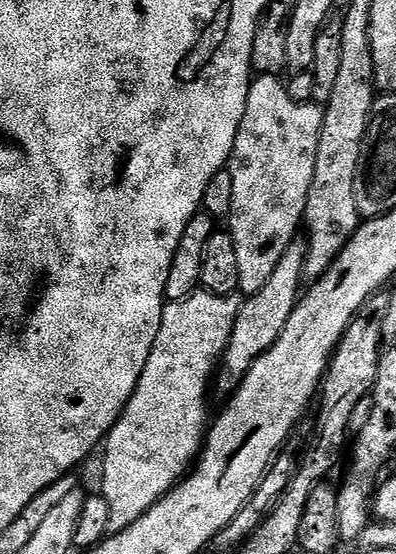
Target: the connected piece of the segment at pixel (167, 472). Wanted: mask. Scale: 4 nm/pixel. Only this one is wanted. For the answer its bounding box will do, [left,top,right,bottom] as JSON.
[101,292,240,532]

